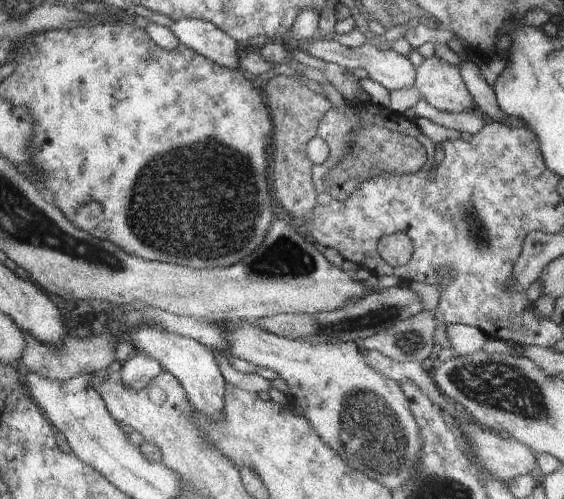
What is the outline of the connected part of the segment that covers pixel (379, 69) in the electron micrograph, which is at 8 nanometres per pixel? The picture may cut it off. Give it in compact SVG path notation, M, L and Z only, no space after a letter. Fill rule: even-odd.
M312 40L307 45L302 45L298 49L315 59L343 66L348 71L353 71L357 68L364 69L369 74L370 79L384 86L390 93L398 89L407 89L415 86L415 66L410 62L408 57L396 51L381 51L369 41L361 47L352 48L345 47L334 40Z

